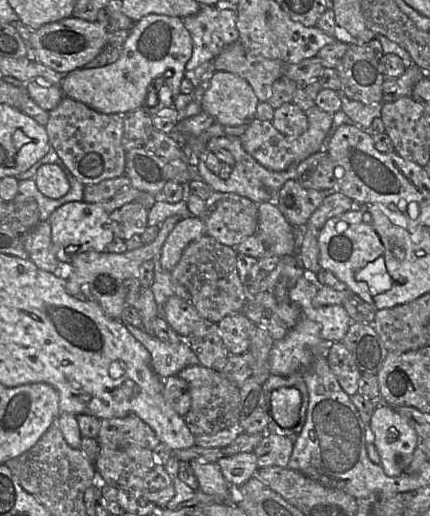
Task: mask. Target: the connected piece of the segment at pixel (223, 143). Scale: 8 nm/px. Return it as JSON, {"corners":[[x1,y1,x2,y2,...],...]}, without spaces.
{"corners":[[221,136,212,139,208,145,207,150,214,152,217,149,228,150,234,160,235,164,232,167,231,175,228,179,222,179,219,175,210,171,203,160,200,160,194,154,191,153,190,165,193,165,198,170,200,179,205,181,214,191,229,192,241,195,253,201,256,204,263,202,270,202,277,205,279,193,283,185,288,180,296,180,297,176,297,165,292,165,289,169,281,172,274,172,263,167,256,159,248,154,242,146,240,137,237,136]]}

